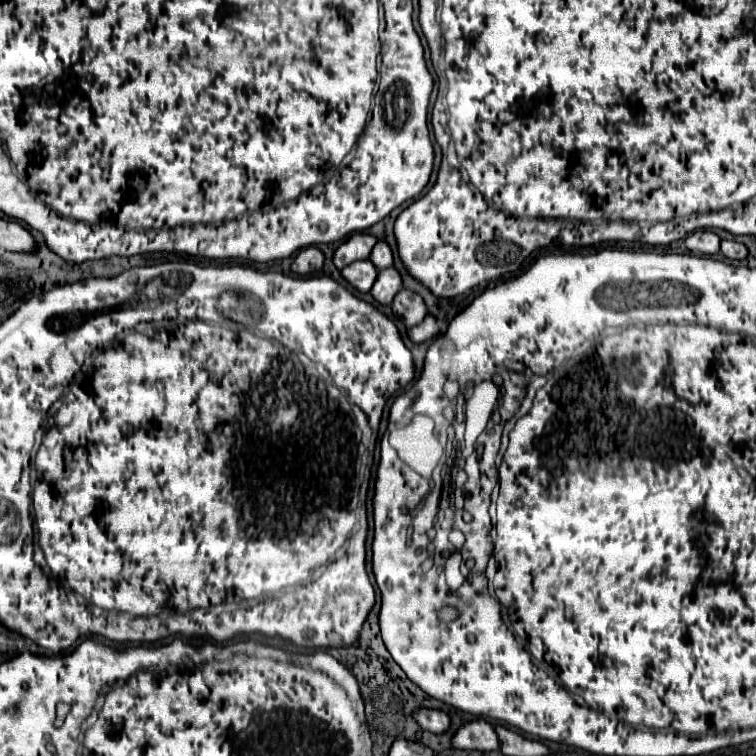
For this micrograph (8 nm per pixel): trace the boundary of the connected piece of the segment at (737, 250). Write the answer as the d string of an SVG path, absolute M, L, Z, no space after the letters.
M723 240L723 242L721 242L721 252L723 252L727 258L731 258L731 260L743 260L743 258L749 254L749 250L747 250L743 244L735 242L735 240Z

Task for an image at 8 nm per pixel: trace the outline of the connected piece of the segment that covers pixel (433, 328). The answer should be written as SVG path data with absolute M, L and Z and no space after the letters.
M425 316L425 320L421 322L421 324L417 324L417 326L413 326L411 330L407 330L407 336L409 336L409 340L411 342L415 342L415 344L419 344L419 342L425 342L425 340L431 340L431 338L435 338L437 336L437 332L439 332L439 328L437 328L437 320L433 318L433 316Z

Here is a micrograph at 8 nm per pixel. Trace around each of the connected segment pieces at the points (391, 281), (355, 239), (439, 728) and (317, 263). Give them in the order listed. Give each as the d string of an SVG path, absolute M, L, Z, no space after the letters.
M385 268L385 270L379 270L377 274L377 280L371 288L371 296L383 304L383 306L389 306L395 298L395 294L399 292L401 288L401 276L395 268Z
M365 232L349 236L333 254L335 268L341 270L341 268L345 268L347 264L351 264L355 260L369 258L369 252L375 246L375 242L377 242L377 238L371 236L371 234L365 234Z
M419 710L415 712L415 720L419 720L419 726L423 730L429 730L433 734L443 734L451 726L449 716L441 710Z
M315 246L303 248L291 264L291 270L295 274L313 274L313 272L319 272L321 268L323 268L323 254Z

